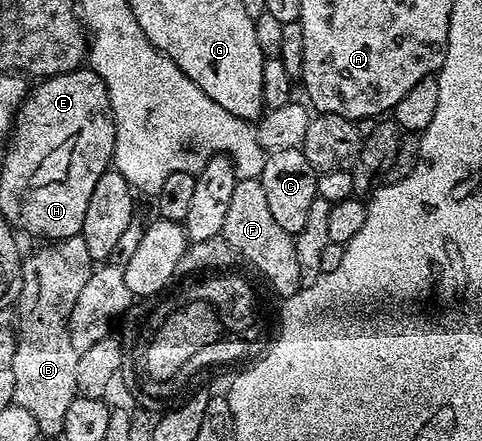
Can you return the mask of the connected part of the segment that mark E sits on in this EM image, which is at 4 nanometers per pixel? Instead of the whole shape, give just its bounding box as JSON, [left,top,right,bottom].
[19,66,116,170]

